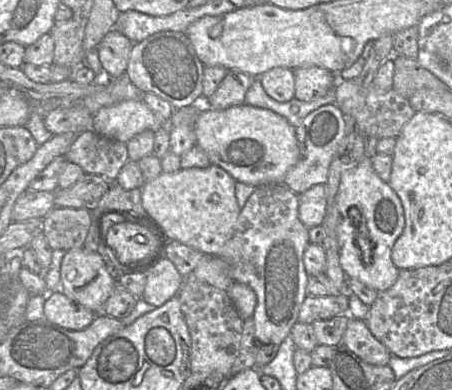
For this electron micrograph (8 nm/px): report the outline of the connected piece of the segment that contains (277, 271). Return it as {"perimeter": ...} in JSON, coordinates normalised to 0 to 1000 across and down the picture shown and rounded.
{"perimeter":[[[626,469],[569,477],[531,541],[513,608],[478,654],[511,682],[518,723],[551,733],[566,754],[558,815],[569,946],[608,918],[622,879],[655,831],[666,782],[681,756],[684,705],[673,685],[670,651],[686,623],[684,585],[664,564],[659,533],[662,497]]]}

